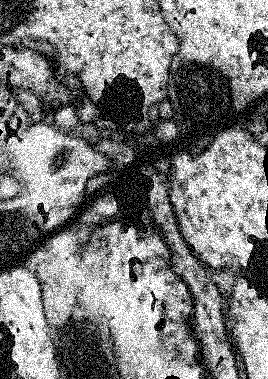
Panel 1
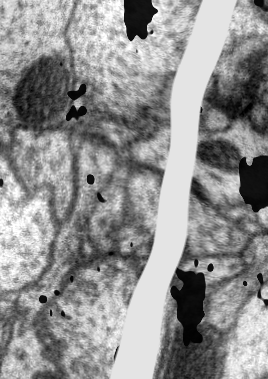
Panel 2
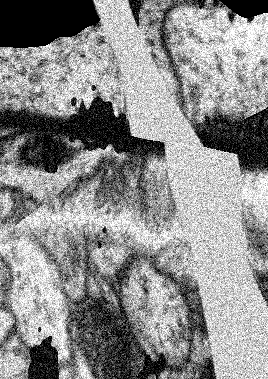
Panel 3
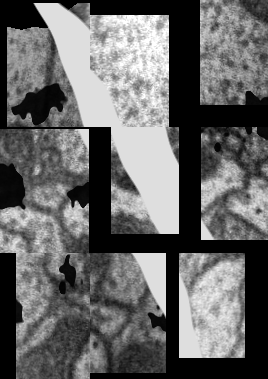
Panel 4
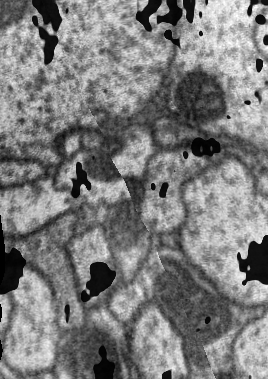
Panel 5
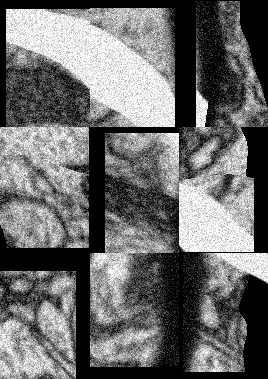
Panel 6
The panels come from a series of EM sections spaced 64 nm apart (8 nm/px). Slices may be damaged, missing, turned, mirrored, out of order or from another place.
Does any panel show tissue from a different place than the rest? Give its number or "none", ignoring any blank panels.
6

